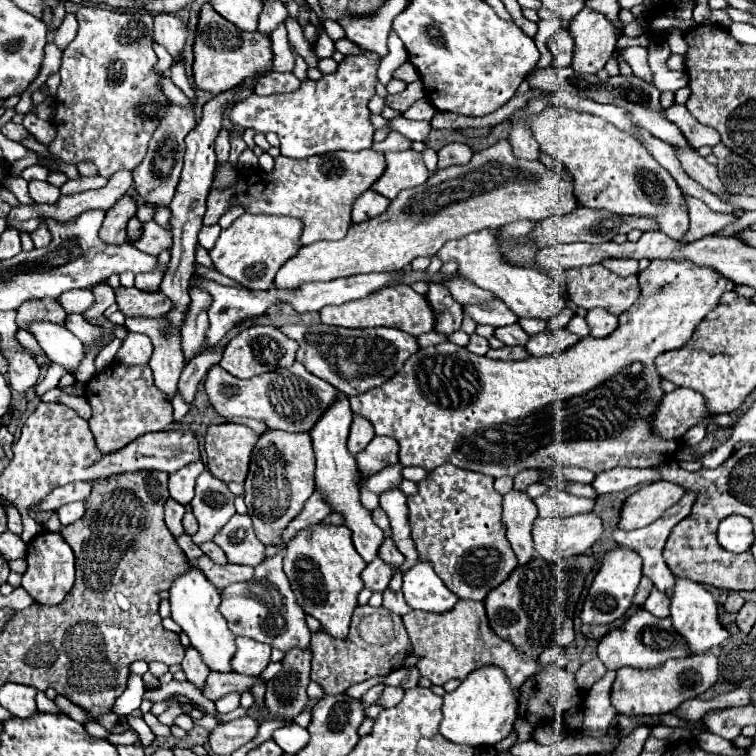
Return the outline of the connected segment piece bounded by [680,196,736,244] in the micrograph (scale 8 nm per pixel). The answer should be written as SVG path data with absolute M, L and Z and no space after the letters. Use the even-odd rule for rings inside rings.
M688 196L688 212L690 212L690 228L686 232L686 236L680 240L682 244L688 244L688 242L694 242L698 238L704 238L704 236L710 236L718 230L722 230L724 226L732 224L736 218L732 216L726 216L726 214L718 214L714 210L710 210L702 200L698 198L692 198Z

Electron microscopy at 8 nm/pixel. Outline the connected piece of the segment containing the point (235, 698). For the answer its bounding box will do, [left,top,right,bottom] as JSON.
[215,692,241,712]

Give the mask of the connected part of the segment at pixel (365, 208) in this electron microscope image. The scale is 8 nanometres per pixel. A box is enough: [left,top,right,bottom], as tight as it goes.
[352,190,390,224]

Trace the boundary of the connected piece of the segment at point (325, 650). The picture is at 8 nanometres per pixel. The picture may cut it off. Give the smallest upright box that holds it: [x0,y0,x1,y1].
[310,616,412,694]

